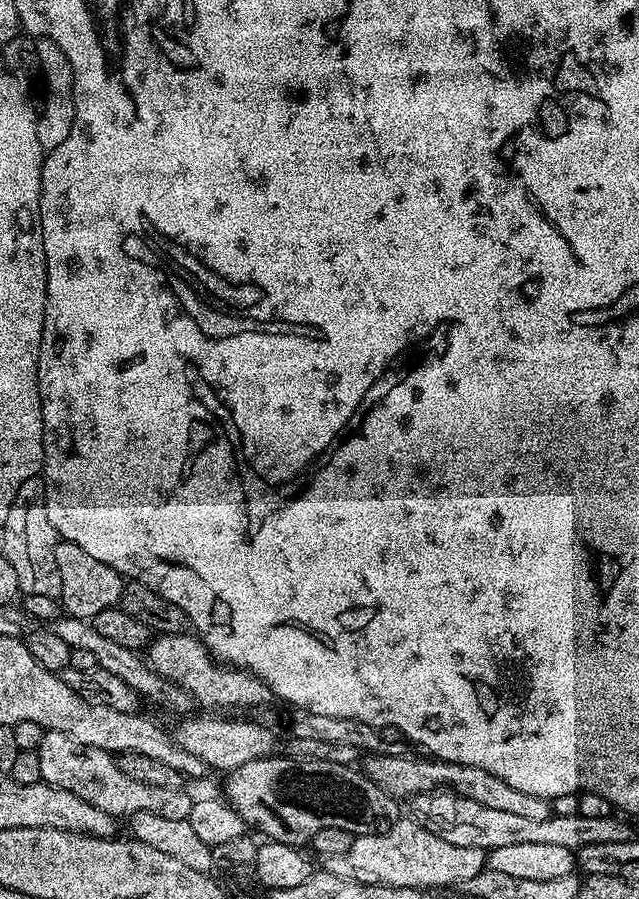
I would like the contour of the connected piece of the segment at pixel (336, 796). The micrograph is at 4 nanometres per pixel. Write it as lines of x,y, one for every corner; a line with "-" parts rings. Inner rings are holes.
273,754
264,756
260,760
254,762
246,762
246,766
238,766
233,772
227,773
224,784
223,795
226,797
227,803
232,805
232,809
244,819
245,825
252,826
256,824
256,828
261,832
261,837
269,840
277,840
283,844
295,844
297,846
307,845
314,838
314,834
318,834
318,830
326,830
327,828
337,828
338,830
346,830
356,836
377,836
380,832
390,830
396,825
397,820
401,819
402,812
395,799
389,796
387,792
382,791
377,784
370,782
363,771
357,770
355,767
347,764
335,764
334,762
326,762
325,760
300,760
297,762
295,759
289,758
284,754

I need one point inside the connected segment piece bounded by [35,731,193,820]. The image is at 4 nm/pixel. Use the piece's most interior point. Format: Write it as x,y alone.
91,774

